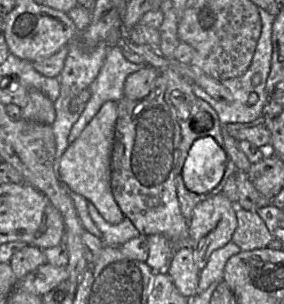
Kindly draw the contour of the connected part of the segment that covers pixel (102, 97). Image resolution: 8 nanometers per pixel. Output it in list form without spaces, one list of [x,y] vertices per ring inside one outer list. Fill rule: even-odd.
[[[111,47],[107,49],[105,62],[96,79],[88,87],[90,99],[85,110],[75,119],[76,121],[69,132],[72,141],[82,133],[104,103],[118,102],[125,97],[124,82],[126,78],[143,66],[148,65],[134,64],[128,61],[123,54],[123,48]]]

